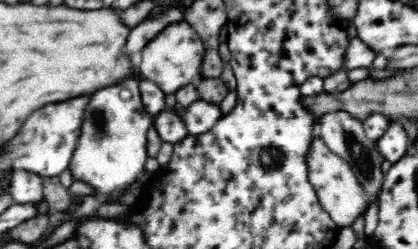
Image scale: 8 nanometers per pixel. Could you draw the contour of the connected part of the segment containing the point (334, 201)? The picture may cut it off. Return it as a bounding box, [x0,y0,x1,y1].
[305,131,368,227]

